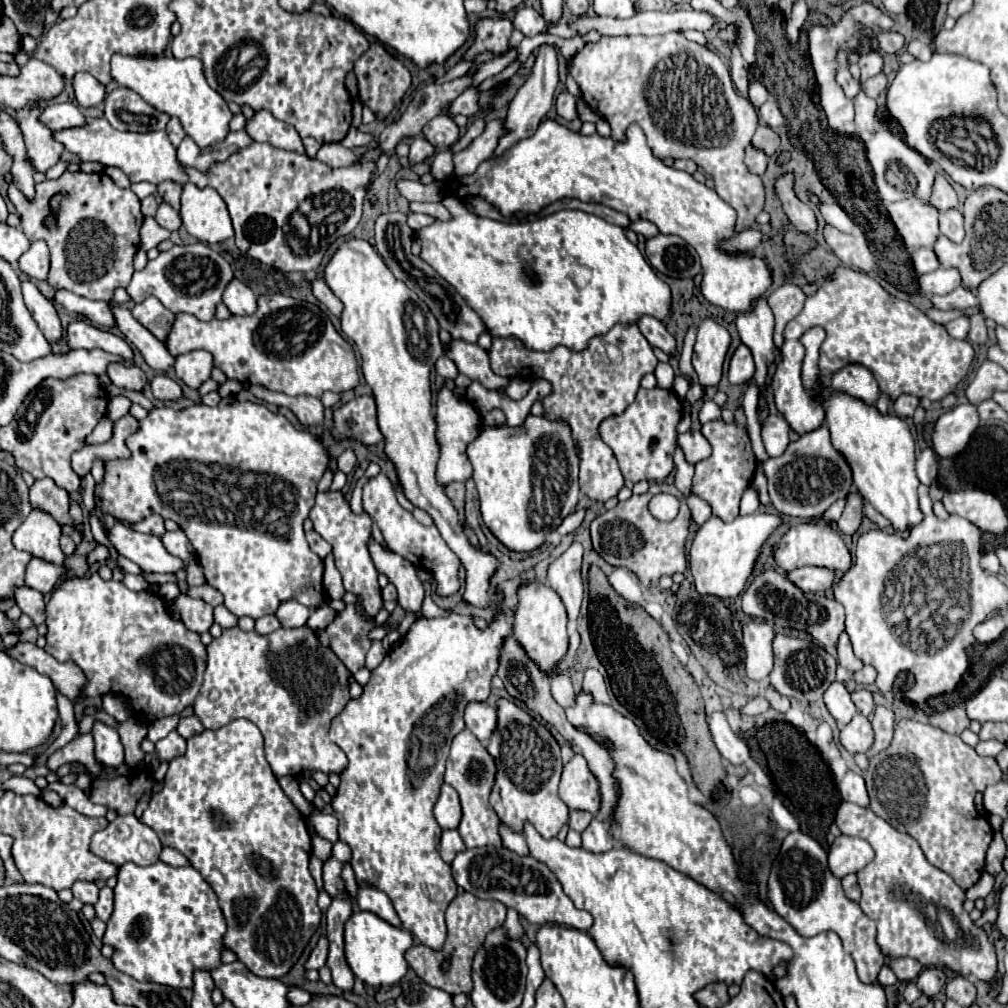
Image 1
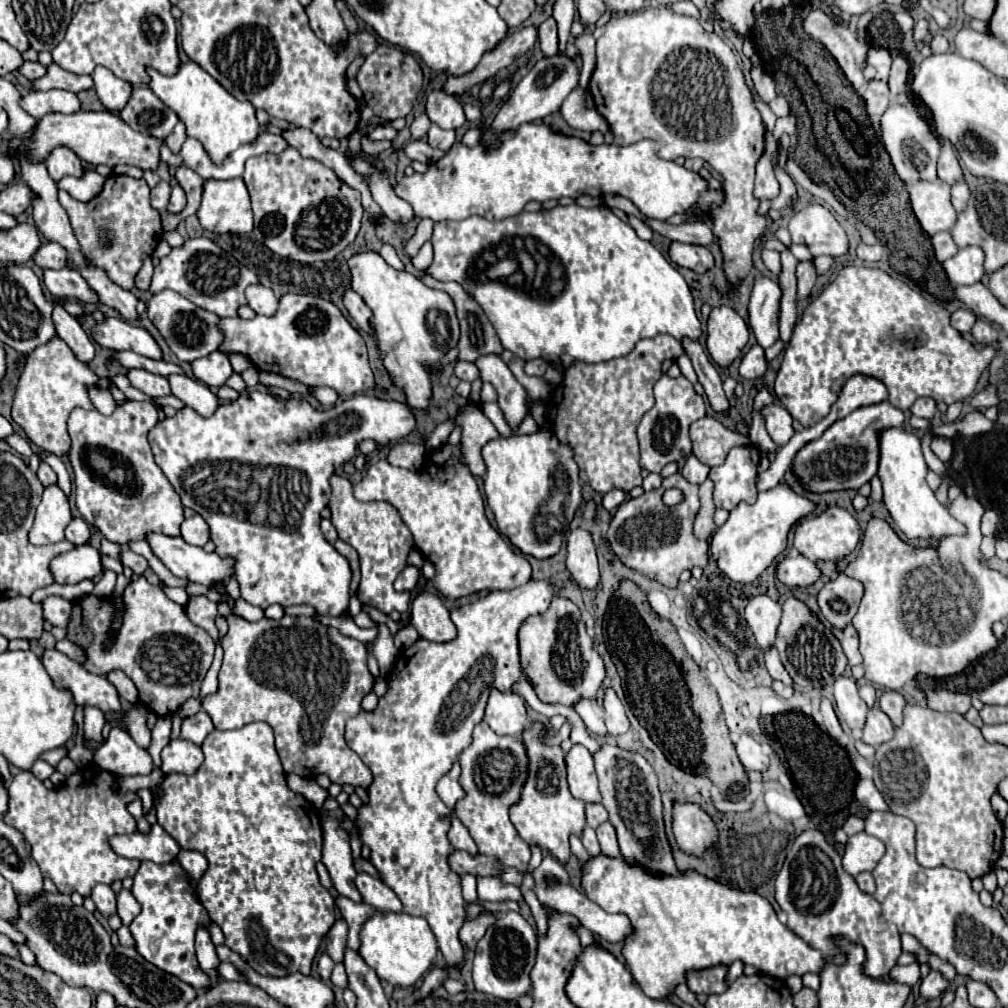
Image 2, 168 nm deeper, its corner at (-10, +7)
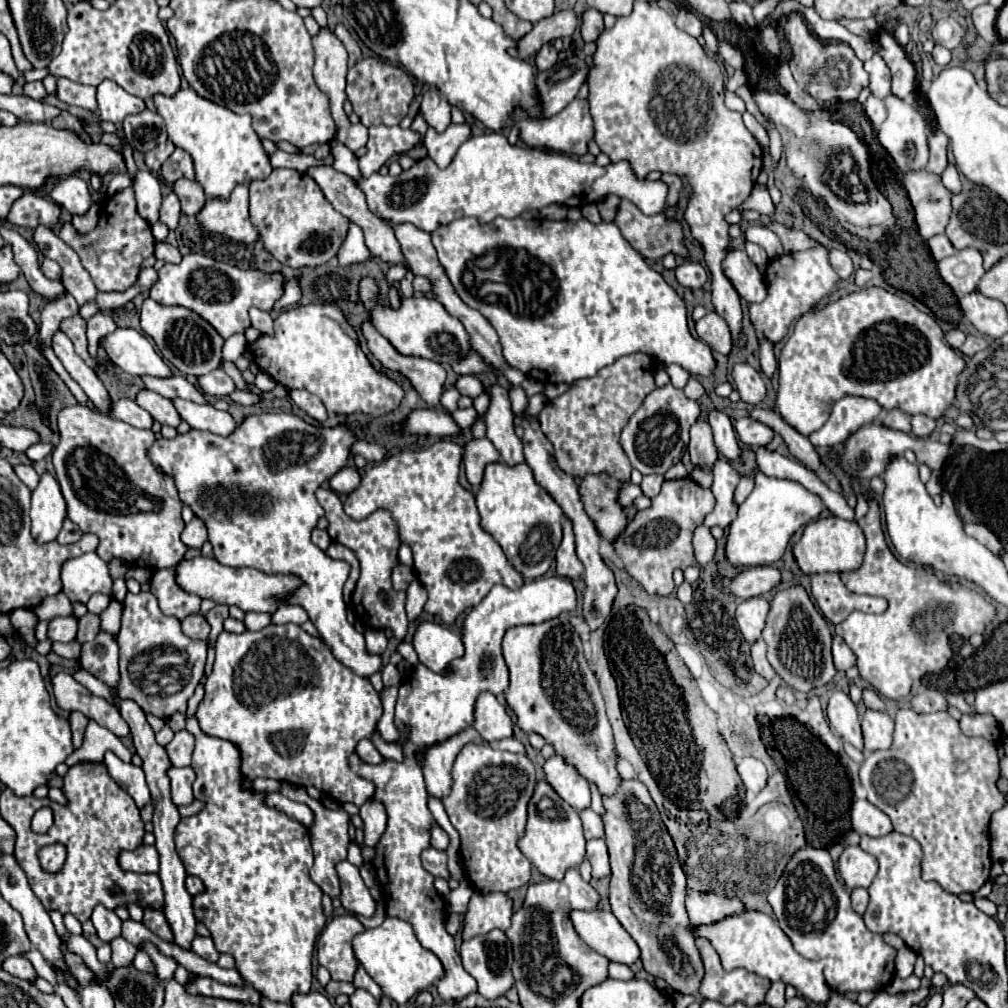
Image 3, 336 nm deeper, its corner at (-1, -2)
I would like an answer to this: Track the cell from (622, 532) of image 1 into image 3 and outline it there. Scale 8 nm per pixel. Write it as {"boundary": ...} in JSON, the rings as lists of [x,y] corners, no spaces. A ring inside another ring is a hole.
{"boundary":[[[686,477],[676,481],[664,481],[660,493],[652,497],[652,505],[648,509],[636,511],[636,515],[628,521],[626,529],[612,541],[614,553],[622,559],[626,573],[636,579],[648,595],[668,597],[676,589],[672,581],[672,571],[684,571],[686,567],[698,565],[692,551],[692,531],[704,521],[712,507],[712,491],[702,489],[692,479]]]}

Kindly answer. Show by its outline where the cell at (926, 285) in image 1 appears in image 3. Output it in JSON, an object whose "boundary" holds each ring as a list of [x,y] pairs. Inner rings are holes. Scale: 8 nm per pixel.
{"boundary":[[[978,249],[956,251],[956,255],[938,263],[938,273],[956,295],[972,293],[984,275],[982,255]]]}

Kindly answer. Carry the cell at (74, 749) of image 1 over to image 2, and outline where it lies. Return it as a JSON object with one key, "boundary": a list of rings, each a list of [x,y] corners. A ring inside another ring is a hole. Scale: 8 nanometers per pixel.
{"boundary":[[[135,706],[131,712],[124,712],[118,722],[123,722],[135,742],[148,748],[151,743],[151,730],[146,724],[146,708]]]}

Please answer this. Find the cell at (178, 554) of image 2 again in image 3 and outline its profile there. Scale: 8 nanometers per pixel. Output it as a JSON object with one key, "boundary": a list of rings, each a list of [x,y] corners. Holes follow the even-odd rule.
{"boundary":[[[182,557],[176,563],[176,585],[200,599],[214,599],[222,605],[238,605],[242,611],[266,611],[272,613],[278,607],[278,601],[300,585],[300,579],[290,575],[264,575],[248,567],[228,567],[220,565],[214,557]]]}

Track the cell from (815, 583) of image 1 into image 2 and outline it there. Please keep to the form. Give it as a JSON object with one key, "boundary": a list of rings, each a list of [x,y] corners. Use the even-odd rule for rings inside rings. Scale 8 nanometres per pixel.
{"boundary":[[[793,556],[793,558],[783,558],[777,562],[777,580],[783,582],[785,586],[791,588],[807,588],[811,586],[821,572],[817,570],[817,566],[813,562],[809,562],[805,556]]]}

